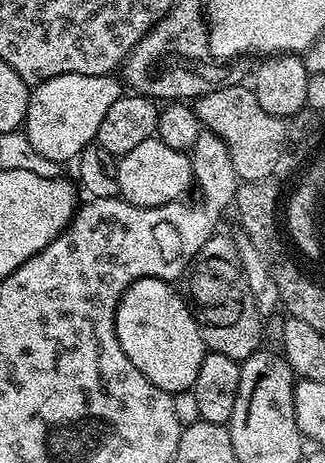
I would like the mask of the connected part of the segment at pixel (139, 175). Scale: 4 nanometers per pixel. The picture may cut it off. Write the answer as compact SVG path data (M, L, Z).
M157 138L140 142L135 149L129 150L129 154L118 157L115 177L119 196L133 206L142 208L152 208L174 200L183 200L186 192L195 184L191 156L181 150L172 150Z

